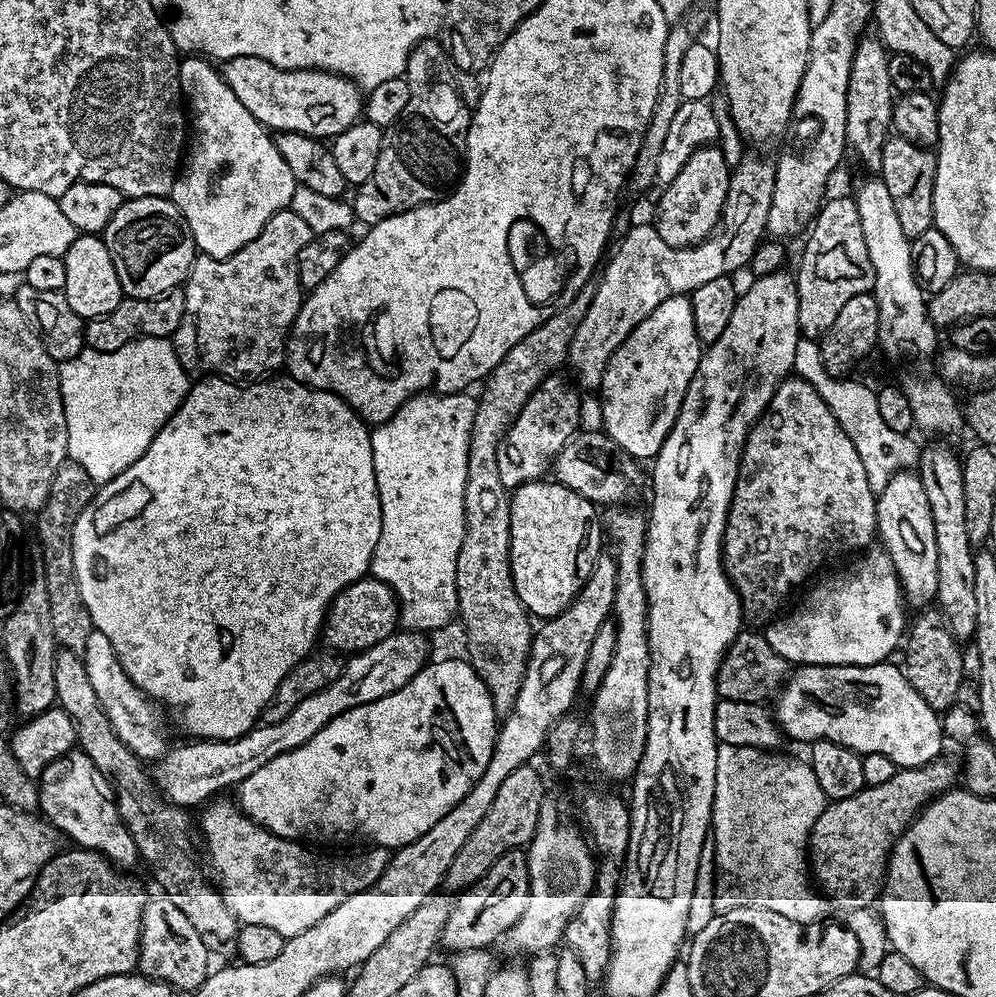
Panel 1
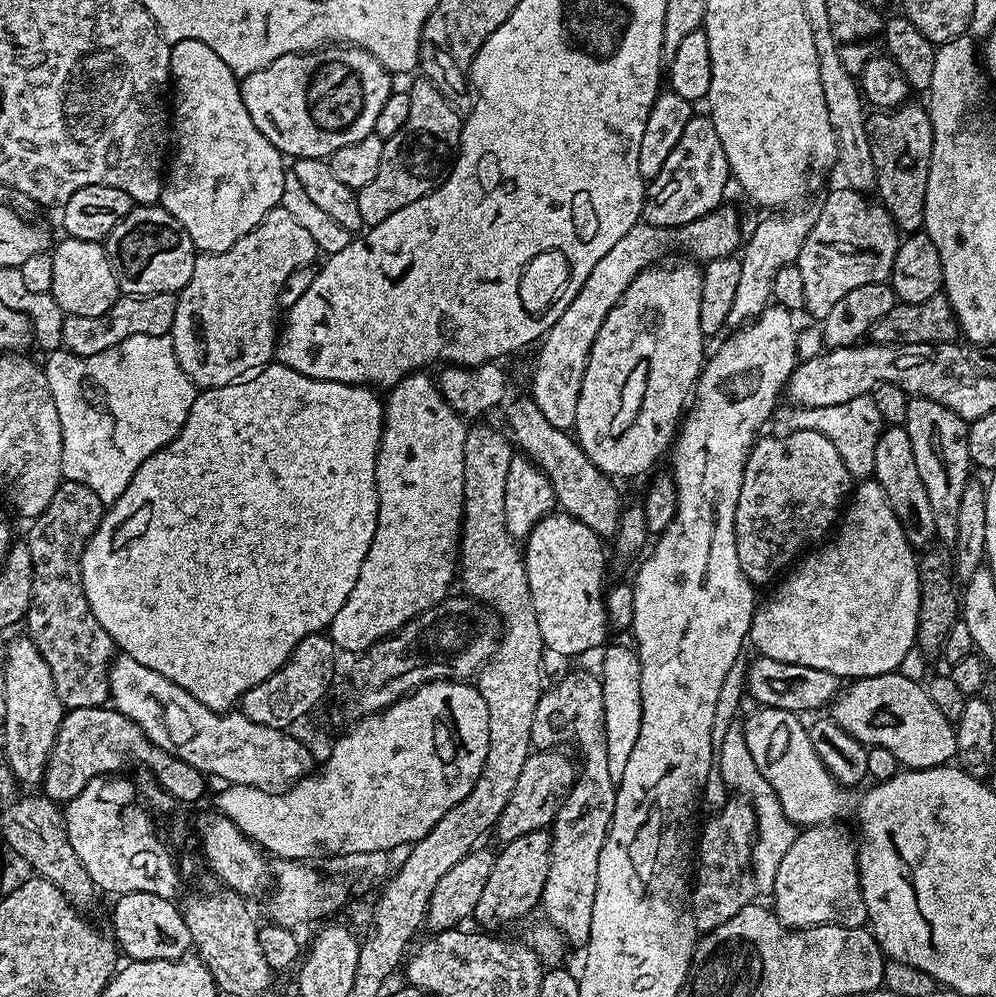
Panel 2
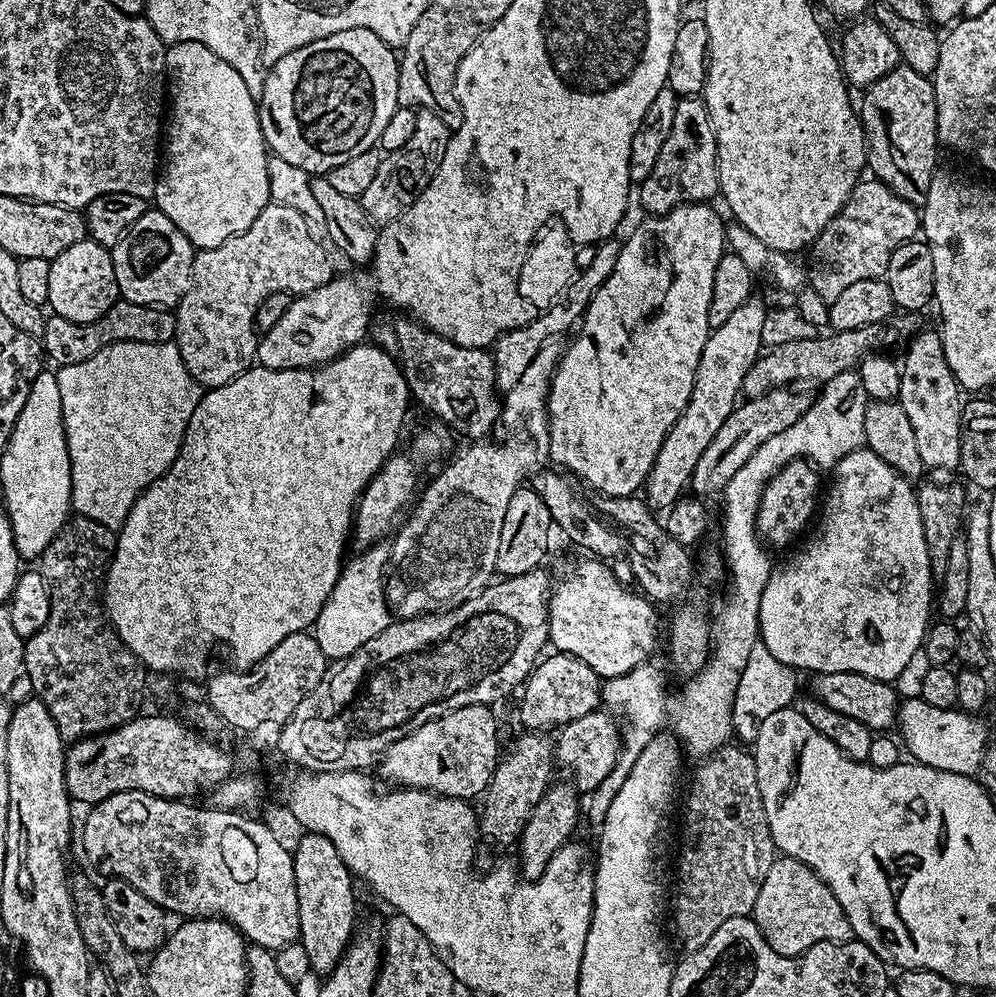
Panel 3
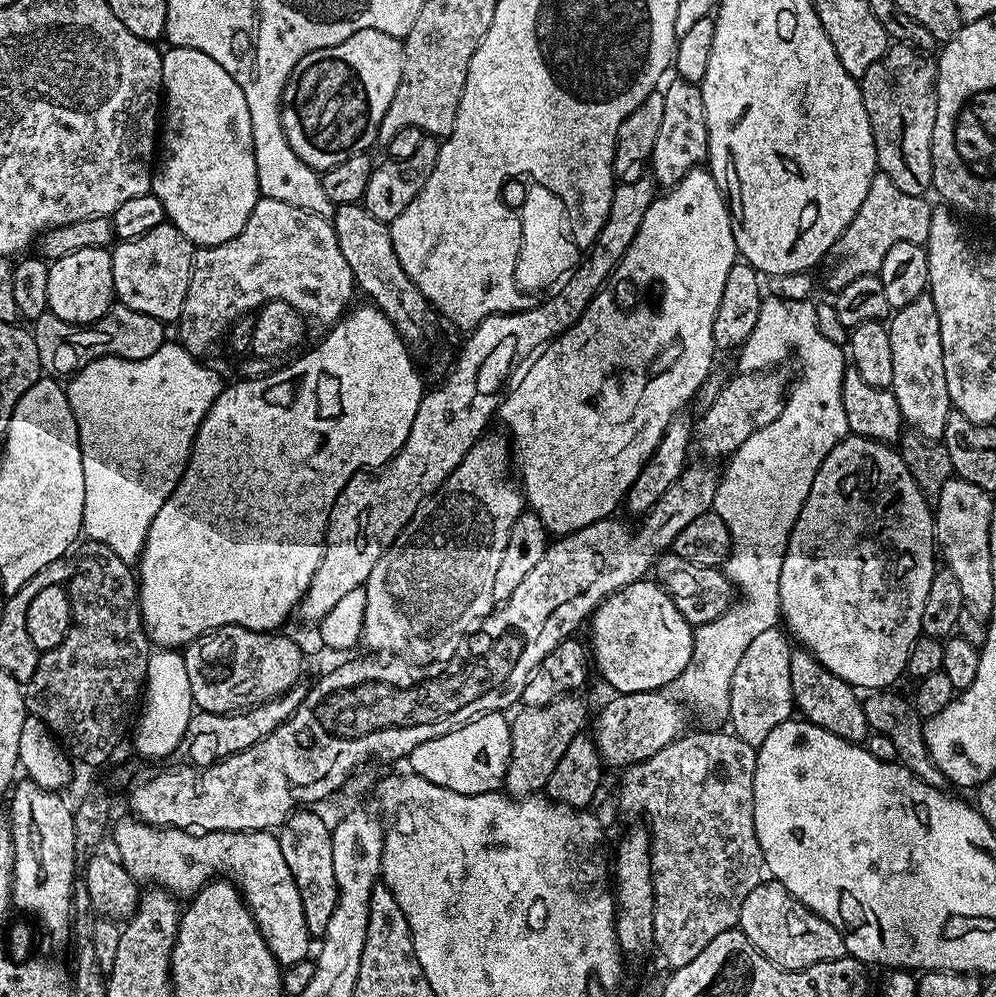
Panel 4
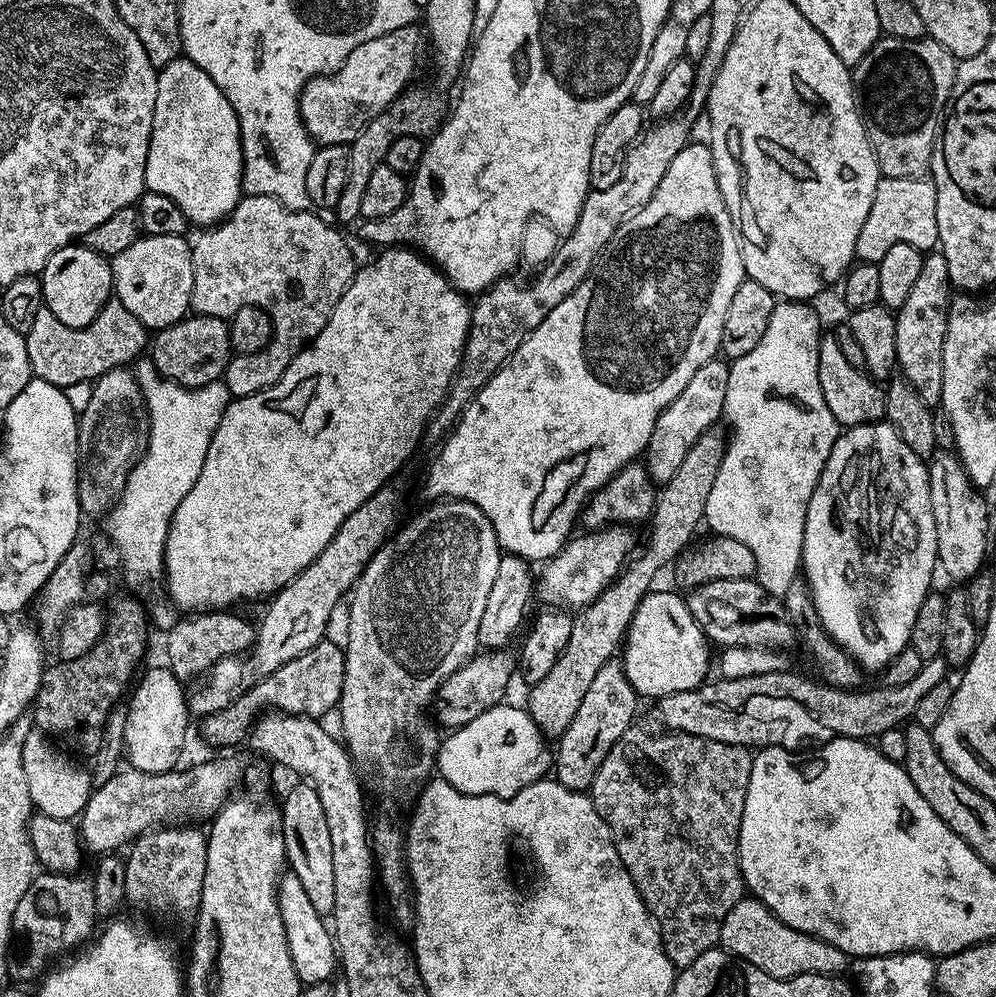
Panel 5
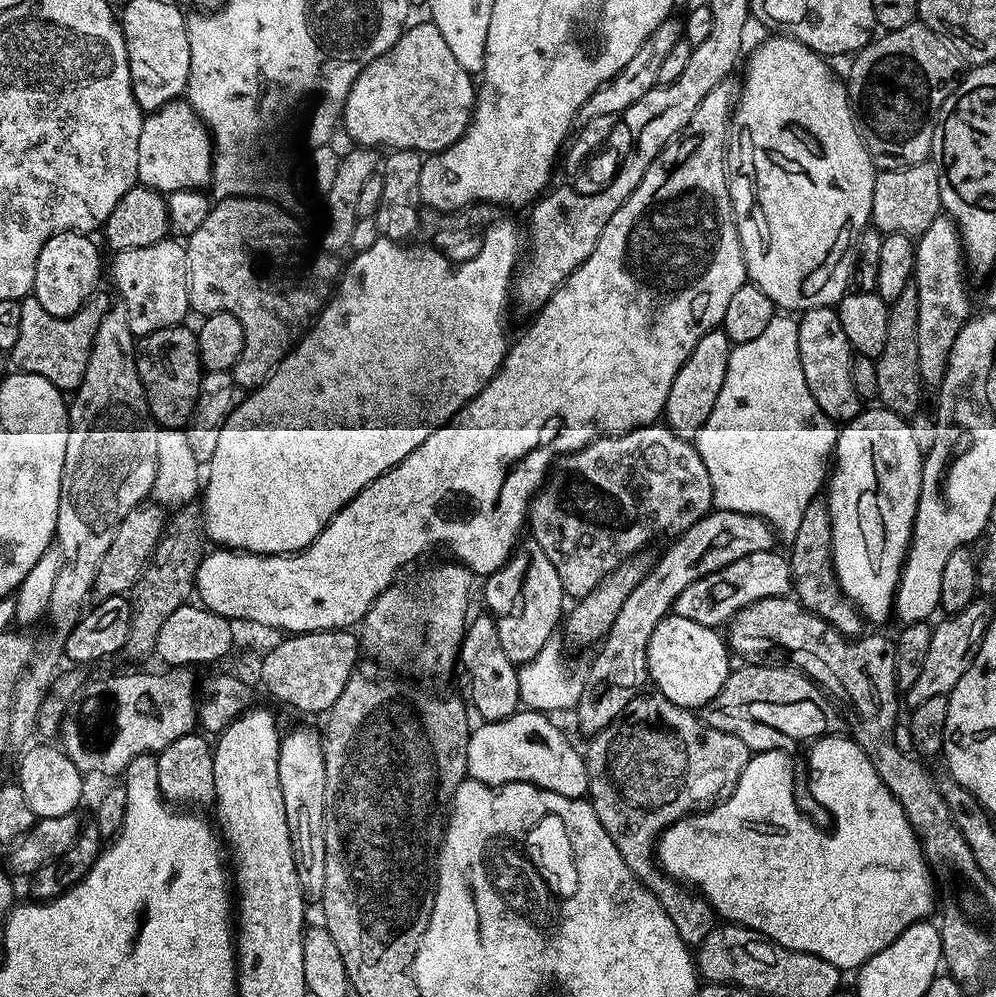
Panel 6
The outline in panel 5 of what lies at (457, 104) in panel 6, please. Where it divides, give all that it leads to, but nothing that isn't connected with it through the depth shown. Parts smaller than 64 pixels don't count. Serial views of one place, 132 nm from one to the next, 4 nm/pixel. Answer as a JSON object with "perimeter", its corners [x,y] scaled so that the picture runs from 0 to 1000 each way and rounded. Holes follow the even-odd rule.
{"perimeter":[[[403,26],[392,34],[384,34],[384,38],[371,38],[371,42],[363,42],[363,46],[359,46],[352,52],[338,72],[319,76],[305,85],[305,91],[301,94],[301,117],[305,129],[318,145],[352,144],[353,139],[381,112],[390,109],[401,98],[403,92],[411,87],[410,79],[417,74],[418,59],[422,56],[422,40],[424,44],[424,32],[421,27],[419,28]]]}

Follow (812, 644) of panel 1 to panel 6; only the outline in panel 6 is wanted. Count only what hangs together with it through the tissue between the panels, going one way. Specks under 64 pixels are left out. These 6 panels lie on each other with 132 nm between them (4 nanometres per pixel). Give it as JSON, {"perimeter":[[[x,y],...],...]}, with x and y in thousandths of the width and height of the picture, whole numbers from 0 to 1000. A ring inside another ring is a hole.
{"perimeter":[[[887,407],[879,408],[872,413],[871,410],[864,412],[863,416],[842,430],[837,450],[837,468],[829,485],[835,525],[835,567],[845,592],[872,627],[884,626],[891,618],[897,617],[904,573],[908,571],[912,547],[916,544],[916,529],[920,523],[928,470],[928,457],[918,443],[915,424]]]}

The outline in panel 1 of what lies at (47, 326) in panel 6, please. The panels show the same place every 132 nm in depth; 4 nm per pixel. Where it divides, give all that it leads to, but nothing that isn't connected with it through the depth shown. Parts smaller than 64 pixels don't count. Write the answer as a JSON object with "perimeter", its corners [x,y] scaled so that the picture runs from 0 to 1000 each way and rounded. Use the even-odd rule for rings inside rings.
{"perimeter":[[[184,288],[172,289],[155,299],[126,299],[118,303],[118,307],[114,307],[114,311],[110,311],[110,315],[102,315],[85,324],[84,343],[93,353],[113,353],[122,351],[122,347],[145,337],[167,341],[176,338],[184,314]]]}

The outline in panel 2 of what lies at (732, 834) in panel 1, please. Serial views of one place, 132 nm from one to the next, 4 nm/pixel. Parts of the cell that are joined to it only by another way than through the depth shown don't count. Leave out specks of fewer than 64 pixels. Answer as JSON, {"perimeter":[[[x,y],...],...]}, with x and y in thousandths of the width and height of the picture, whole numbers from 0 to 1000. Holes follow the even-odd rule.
{"perimeter":[[[743,659],[738,662],[733,673],[726,682],[721,706],[718,709],[717,728],[714,730],[715,747],[721,750],[721,764],[717,764],[710,777],[704,793],[703,808],[710,817],[721,815],[733,800],[729,785],[737,790],[742,797],[752,802],[759,814],[759,845],[755,853],[755,875],[758,877],[760,894],[767,899],[774,898],[777,881],[780,880],[781,868],[785,865],[793,849],[799,842],[801,835],[798,826],[787,817],[784,805],[780,802],[779,793],[765,779],[764,774],[757,764],[756,758],[749,748],[747,733],[744,729],[733,730],[733,726],[743,710],[743,704],[749,694],[750,661]],[[733,730],[733,731],[732,731]],[[725,745],[725,746],[724,746]],[[724,746],[724,748],[723,748]]]}

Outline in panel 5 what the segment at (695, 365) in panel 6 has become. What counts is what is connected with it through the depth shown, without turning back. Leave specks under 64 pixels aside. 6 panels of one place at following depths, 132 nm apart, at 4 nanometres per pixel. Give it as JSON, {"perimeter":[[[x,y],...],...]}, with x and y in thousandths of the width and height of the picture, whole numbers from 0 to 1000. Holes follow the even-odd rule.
{"perimeter":[[[720,359],[709,363],[694,377],[693,383],[689,383],[685,395],[681,395],[681,399],[677,399],[677,403],[658,421],[657,432],[647,452],[647,466],[655,482],[671,484],[681,473],[681,468],[685,467],[697,443],[717,427],[717,422],[724,420],[729,403],[729,387],[732,384],[733,365],[730,360]]]}

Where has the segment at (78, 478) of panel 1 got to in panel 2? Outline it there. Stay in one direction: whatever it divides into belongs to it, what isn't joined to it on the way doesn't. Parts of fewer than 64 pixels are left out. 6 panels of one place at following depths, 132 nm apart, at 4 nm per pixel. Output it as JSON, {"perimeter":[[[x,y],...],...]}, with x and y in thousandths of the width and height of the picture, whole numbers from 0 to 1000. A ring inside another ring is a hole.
{"perimeter":[[[61,480],[58,491],[54,491],[54,499],[50,499],[50,508],[46,508],[44,515],[31,523],[32,531],[26,539],[30,564],[34,564],[34,592],[32,607],[28,609],[26,619],[26,627],[28,626],[26,634],[38,648],[42,660],[46,660],[46,668],[50,668],[54,676],[54,692],[68,712],[76,709],[101,709],[107,707],[110,702],[108,670],[114,661],[114,647],[110,636],[102,632],[102,624],[94,620],[90,604],[86,604],[80,567],[88,541],[98,532],[105,513],[106,507],[98,499],[98,495],[94,495],[94,491],[90,491],[90,487],[82,487],[82,483]]]}

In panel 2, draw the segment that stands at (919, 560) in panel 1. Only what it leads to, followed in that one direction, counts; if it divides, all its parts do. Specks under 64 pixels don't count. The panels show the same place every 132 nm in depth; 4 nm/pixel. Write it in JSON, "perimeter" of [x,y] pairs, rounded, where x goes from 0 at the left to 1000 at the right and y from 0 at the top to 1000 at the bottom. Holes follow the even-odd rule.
{"perimeter":[[[892,427],[887,430],[882,439],[882,447],[878,451],[878,480],[890,491],[890,499],[910,536],[916,549],[921,552],[928,552],[937,541],[941,541],[942,535],[938,532],[938,516],[934,512],[934,499],[930,499],[930,487],[926,487],[926,478],[922,476],[922,466],[918,464],[918,447],[914,447],[914,435],[907,427]]]}

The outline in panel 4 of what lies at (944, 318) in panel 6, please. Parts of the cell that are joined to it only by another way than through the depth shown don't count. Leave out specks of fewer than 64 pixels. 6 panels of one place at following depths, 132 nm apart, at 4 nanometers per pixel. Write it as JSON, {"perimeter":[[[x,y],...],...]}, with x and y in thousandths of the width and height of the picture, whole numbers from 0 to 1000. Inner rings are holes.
{"perimeter":[[[929,295],[918,299],[914,307],[899,310],[890,325],[898,358],[898,383],[894,392],[902,399],[902,411],[906,411],[909,426],[921,437],[939,442],[947,438],[951,417],[958,412],[954,391],[950,391],[950,367],[946,367],[946,335],[942,323],[942,311],[938,311],[936,298]]]}

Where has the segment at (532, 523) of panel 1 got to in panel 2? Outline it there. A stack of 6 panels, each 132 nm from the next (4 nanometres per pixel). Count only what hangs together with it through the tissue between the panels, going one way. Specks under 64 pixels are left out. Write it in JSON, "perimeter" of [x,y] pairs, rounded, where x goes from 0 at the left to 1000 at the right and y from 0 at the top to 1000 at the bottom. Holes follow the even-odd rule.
{"perimeter":[[[558,512],[546,518],[528,540],[524,553],[532,588],[532,600],[536,608],[536,616],[540,620],[540,632],[544,632],[546,648],[551,655],[559,654],[562,658],[582,658],[593,650],[601,651],[610,642],[608,640],[610,634],[612,635],[612,627],[610,614],[606,611],[608,593],[606,550],[602,546],[605,546],[604,539],[599,534],[592,532],[592,528],[577,522],[565,512]]]}

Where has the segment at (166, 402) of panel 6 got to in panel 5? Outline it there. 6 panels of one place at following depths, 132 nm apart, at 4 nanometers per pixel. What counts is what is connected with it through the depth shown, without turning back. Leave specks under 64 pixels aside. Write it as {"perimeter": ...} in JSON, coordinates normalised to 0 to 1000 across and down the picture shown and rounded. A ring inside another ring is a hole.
{"perimeter":[[[190,315],[160,330],[151,341],[151,360],[164,380],[185,389],[202,389],[224,378],[235,354],[229,343],[230,322],[223,317]]]}

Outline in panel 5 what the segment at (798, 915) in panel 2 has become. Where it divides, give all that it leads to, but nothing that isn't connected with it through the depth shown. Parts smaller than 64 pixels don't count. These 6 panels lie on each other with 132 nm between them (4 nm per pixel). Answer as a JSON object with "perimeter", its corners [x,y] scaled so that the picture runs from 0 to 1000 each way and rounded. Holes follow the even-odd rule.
{"perimeter":[[[744,901],[737,913],[729,917],[723,926],[723,947],[747,966],[756,967],[761,973],[782,983],[796,983],[799,979],[811,977],[841,979],[850,976],[850,971],[853,971],[853,960],[845,953],[830,947],[828,943],[820,943],[789,929],[758,901]]]}

